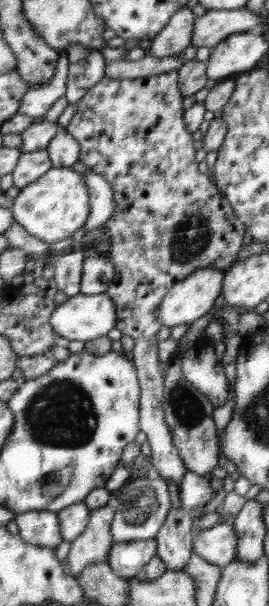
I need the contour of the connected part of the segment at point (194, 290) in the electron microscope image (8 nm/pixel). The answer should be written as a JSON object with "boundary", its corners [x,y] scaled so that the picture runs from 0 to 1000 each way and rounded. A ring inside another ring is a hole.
{"boundary":[[[743,441],[658,467],[591,507],[595,533],[636,545],[665,535],[706,535],[755,523],[829,485],[836,446]]]}

